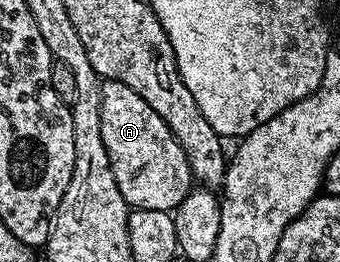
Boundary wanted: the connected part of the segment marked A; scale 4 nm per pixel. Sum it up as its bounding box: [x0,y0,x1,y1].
[101,80,193,213]

